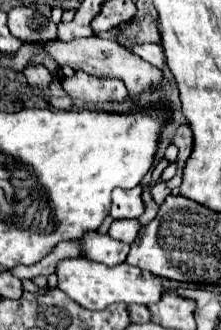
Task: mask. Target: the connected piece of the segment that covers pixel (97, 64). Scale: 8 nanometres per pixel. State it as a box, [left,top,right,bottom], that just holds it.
[45,36,163,98]

